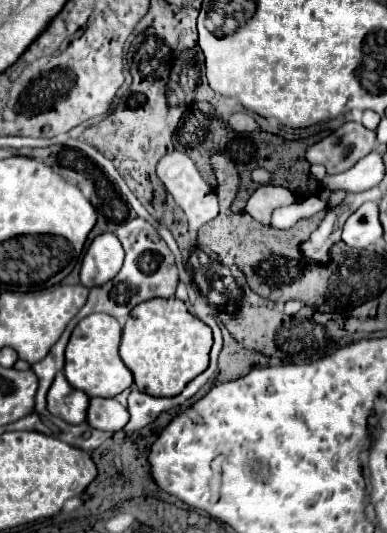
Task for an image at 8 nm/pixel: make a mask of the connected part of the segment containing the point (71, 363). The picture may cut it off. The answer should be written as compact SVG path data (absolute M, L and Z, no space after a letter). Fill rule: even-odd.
M94 313L82 319L68 341L64 375L74 389L84 391L88 397L116 397L124 389L132 387L132 373L118 355L122 327L106 313Z

